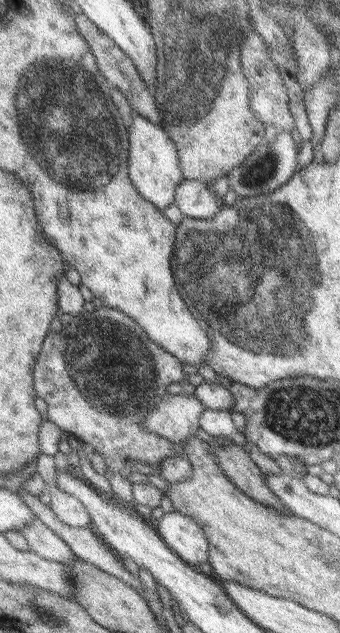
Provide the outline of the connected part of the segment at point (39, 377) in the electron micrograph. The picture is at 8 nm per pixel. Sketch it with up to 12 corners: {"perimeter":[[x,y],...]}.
{"perimeter":[[128,316],[49,332],[33,390],[106,470],[160,474],[137,419],[185,377]]}

